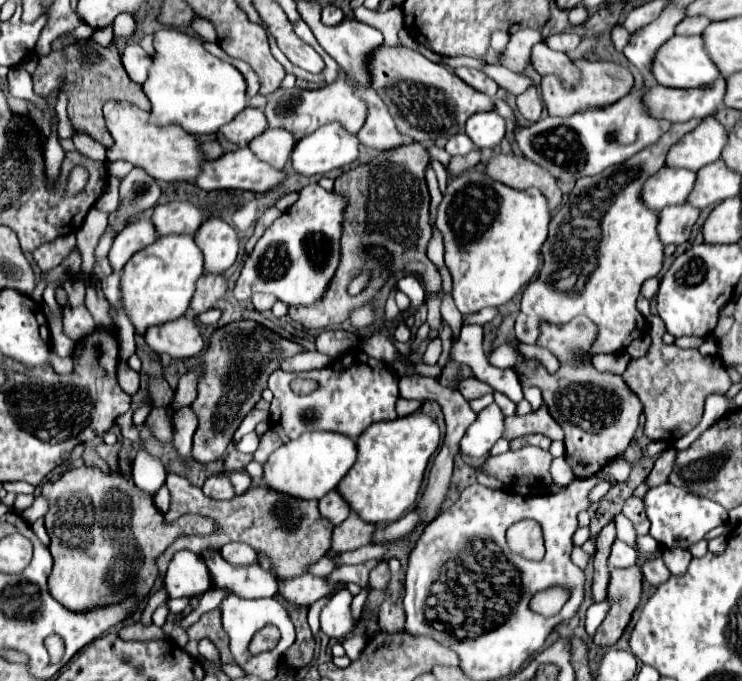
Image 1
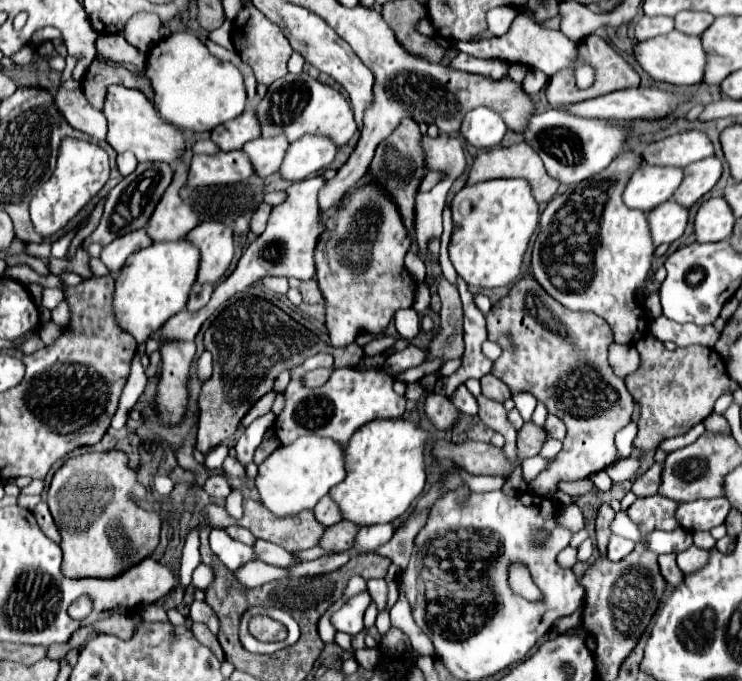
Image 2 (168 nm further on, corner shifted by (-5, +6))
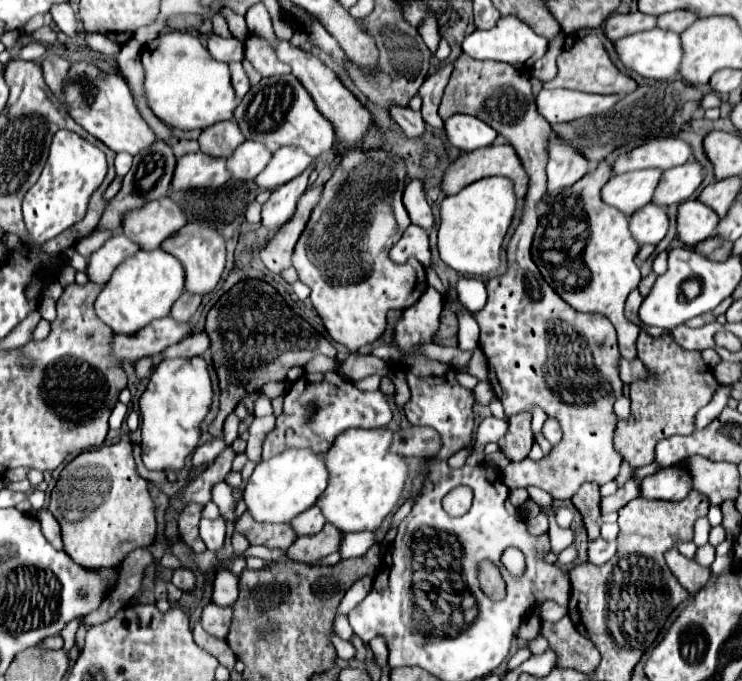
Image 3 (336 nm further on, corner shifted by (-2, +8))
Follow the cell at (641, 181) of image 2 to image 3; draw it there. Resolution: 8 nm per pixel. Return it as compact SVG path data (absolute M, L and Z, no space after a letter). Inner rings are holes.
M656 168L612 176L604 184L600 196L608 206L618 208L626 216L632 216L636 210L640 210L652 200L652 194L656 190L660 176L662 176L662 170L656 170Z

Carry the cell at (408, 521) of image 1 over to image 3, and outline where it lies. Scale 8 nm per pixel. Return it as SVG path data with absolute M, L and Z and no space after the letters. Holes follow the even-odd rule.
M352 532L344 534L340 540L338 554L340 558L358 558L364 556L364 552L374 544L374 532Z

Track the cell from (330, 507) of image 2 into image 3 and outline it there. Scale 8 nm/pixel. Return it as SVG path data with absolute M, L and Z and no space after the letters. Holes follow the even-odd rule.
M318 506L308 508L308 512L302 512L300 516L296 516L296 520L290 522L292 530L296 532L296 536L306 536L306 534L316 534L322 530L322 526L326 524L322 512Z

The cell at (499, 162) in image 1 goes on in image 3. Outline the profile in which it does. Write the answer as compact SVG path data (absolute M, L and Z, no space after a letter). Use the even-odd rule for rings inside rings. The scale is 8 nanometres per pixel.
M502 144L502 146L486 146L486 148L478 148L474 152L468 152L468 154L462 154L458 156L444 172L442 176L442 192L444 194L458 194L464 186L480 180L480 178L486 178L486 176L504 176L504 178L510 178L512 184L514 184L514 192L518 198L524 198L526 190L528 190L528 174L524 172L522 164L518 162L520 158L516 156L514 148L510 144Z

